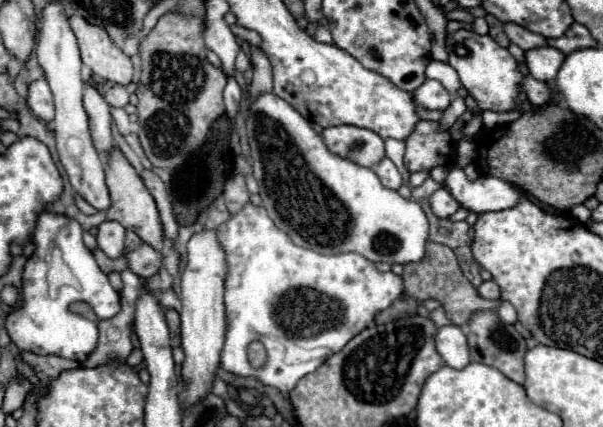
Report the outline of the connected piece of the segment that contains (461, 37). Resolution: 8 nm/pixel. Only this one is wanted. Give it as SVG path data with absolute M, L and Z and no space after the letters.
M459 29L453 35L447 35L445 43L447 43L447 53L449 53L449 65L459 73L463 87L477 101L481 111L515 109L515 97L519 93L519 83L521 83L523 75L517 67L517 61L511 57L511 53L507 49L499 47L489 35L481 37L467 29Z

